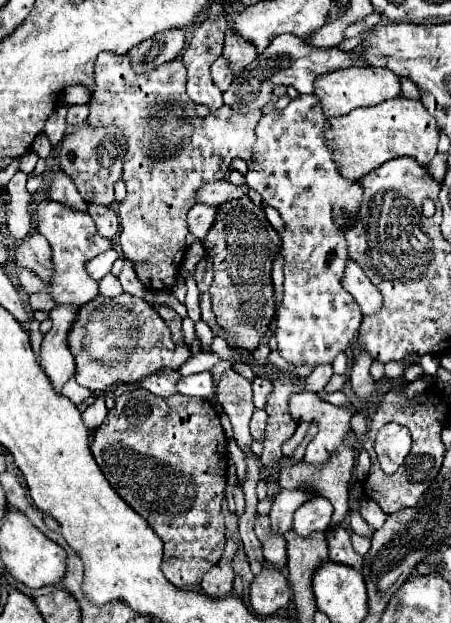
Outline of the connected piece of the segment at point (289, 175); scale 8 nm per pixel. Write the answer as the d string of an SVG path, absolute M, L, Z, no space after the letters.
M299 94L297 98L293 98L289 102L287 108L283 110L267 110L263 114L263 118L259 120L259 126L257 126L257 142L253 146L253 156L249 160L249 172L247 172L247 186L249 188L255 188L265 204L273 206L283 222L285 222L285 228L281 232L281 256L283 256L283 276L285 276L285 282L283 282L283 300L281 300L281 306L277 310L277 330L275 330L275 338L277 338L277 350L281 354L281 358L285 358L289 364L293 366L323 366L323 364L333 364L333 360L339 356L339 352L347 352L355 340L355 334L359 332L359 324L363 322L363 312L361 308L357 306L357 302L353 300L353 296L343 288L343 276L345 276L345 266L347 266L347 260L349 260L349 254L347 254L347 244L345 244L345 232L347 228L351 228L351 224L355 224L355 216L359 214L359 208L361 208L361 198L363 198L363 188L361 184L353 182L353 180L347 180L345 176L341 176L335 160L333 160L333 152L331 148L327 146L327 140L325 140L325 132L331 128L331 124L327 122L327 116L323 114L323 108L321 108L321 102L315 94Z

